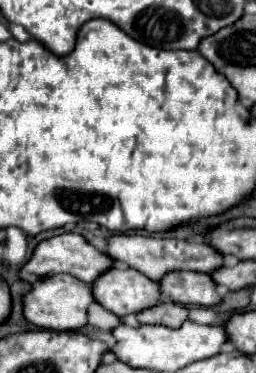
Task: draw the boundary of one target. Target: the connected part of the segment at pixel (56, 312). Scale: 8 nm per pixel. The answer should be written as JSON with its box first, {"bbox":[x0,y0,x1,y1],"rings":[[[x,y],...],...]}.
{"bbox":[24,275,94,331],"rings":[[[54,275],[34,283],[32,291],[24,299],[24,317],[44,329],[52,331],[78,331],[88,325],[88,307],[94,303],[92,285],[76,281],[72,275]]]}

